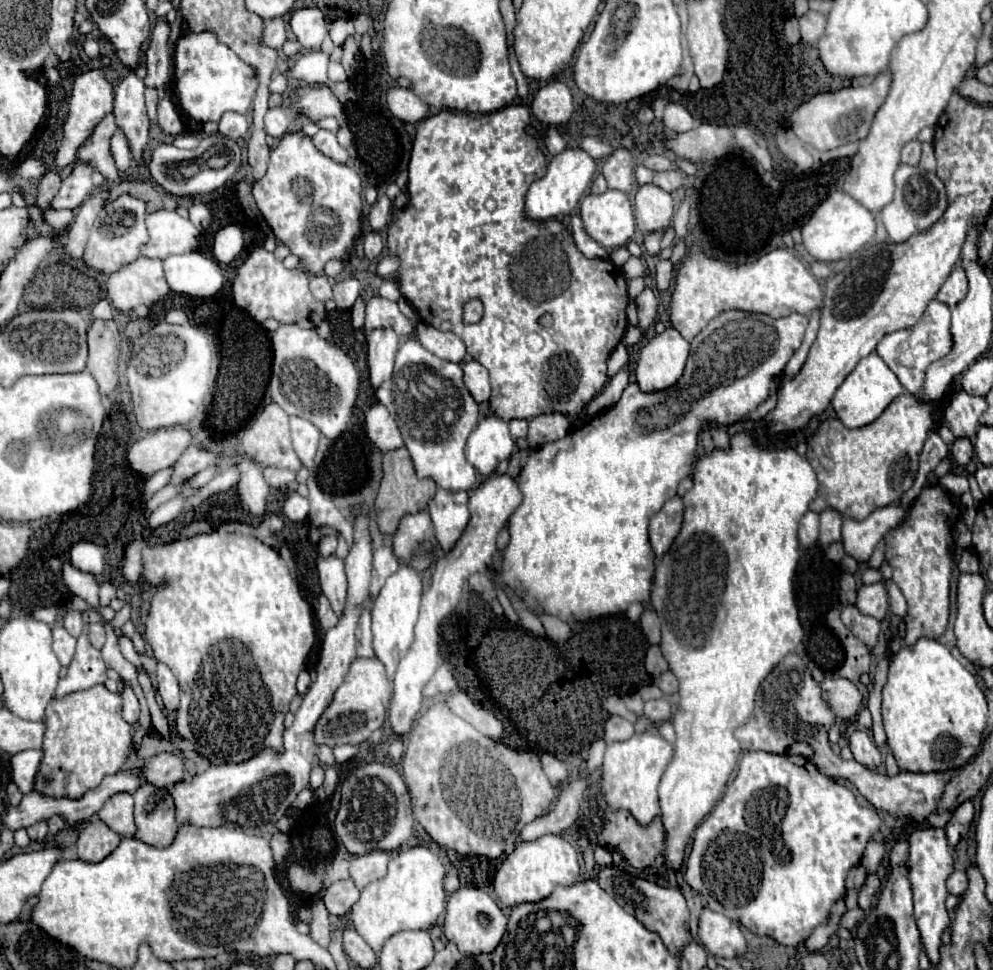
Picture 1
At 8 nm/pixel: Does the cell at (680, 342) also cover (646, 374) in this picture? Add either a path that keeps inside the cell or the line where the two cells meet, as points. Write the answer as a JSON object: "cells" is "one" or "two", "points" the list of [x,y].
{"cells":"one","points":[[680,357]]}

